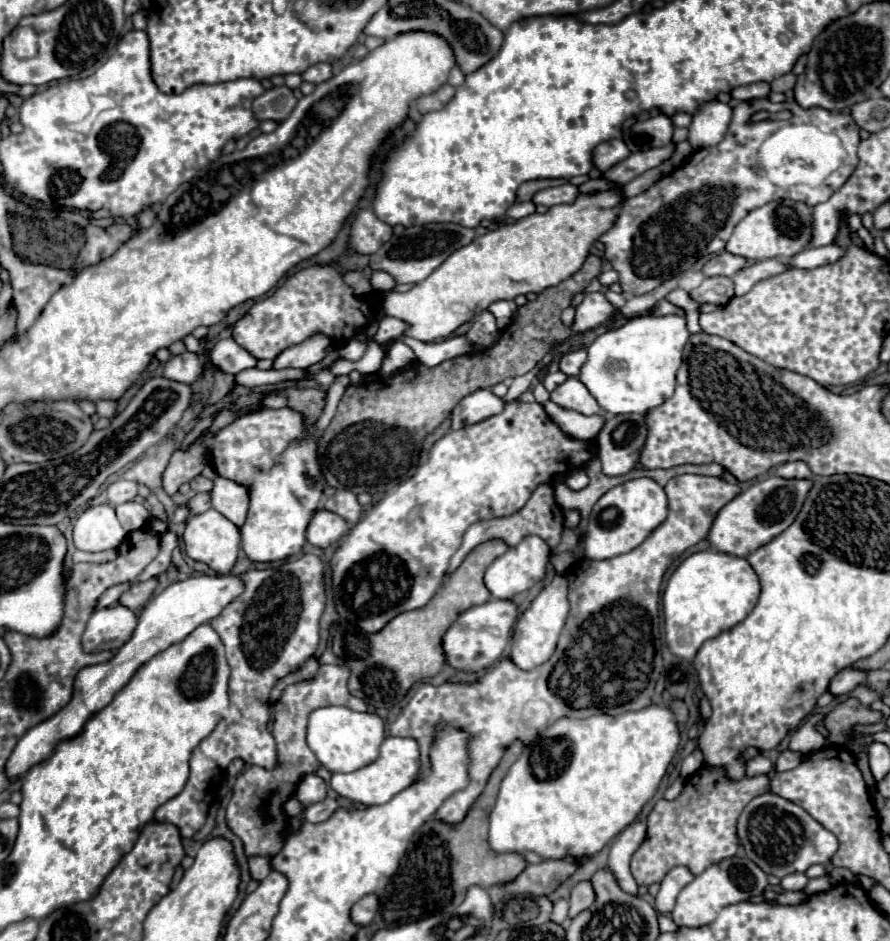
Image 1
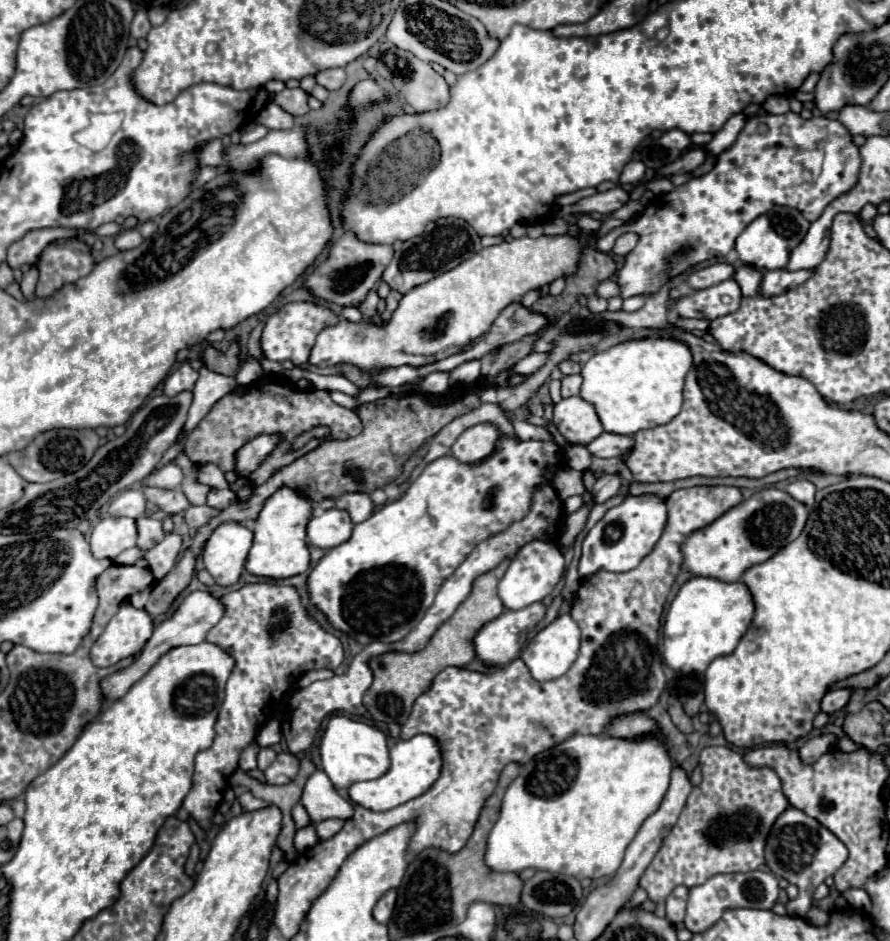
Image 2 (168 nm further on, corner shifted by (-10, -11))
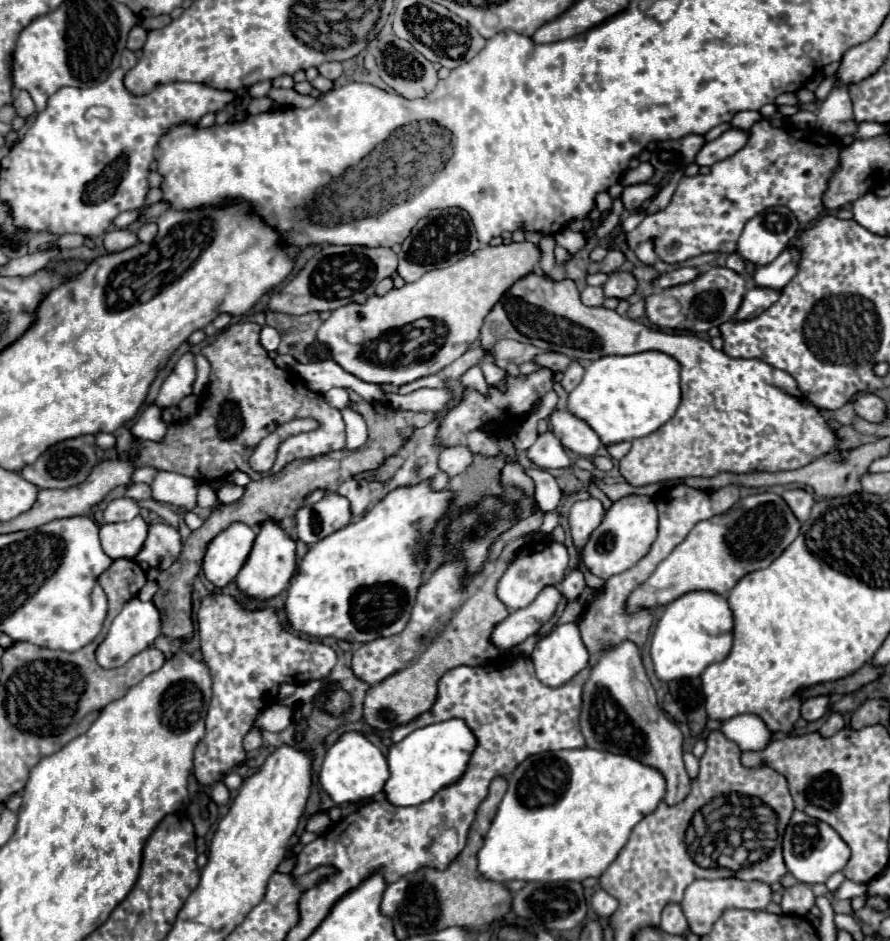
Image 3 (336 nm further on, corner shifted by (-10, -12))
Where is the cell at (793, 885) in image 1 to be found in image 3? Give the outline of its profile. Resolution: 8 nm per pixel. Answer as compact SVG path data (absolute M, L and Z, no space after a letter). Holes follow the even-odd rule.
M794 884L790 888L784 890L784 896L782 896L782 910L784 914L798 914L798 916L804 916L806 910L810 910L814 904L814 894L810 890L810 886L804 886L804 884Z

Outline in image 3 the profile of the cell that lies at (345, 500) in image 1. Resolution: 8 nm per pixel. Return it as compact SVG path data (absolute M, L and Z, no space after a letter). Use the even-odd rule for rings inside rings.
M352 478L352 480L344 482L344 484L338 488L338 494L348 498L350 510L352 510L354 516L364 514L366 508L370 506L370 500L372 500L368 482L366 482L366 480L360 480L360 478Z

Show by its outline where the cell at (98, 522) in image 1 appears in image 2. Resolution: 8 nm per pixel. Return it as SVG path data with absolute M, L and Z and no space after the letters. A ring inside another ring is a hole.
M104 517L90 535L94 557L114 559L122 551L136 545L136 521L128 517Z

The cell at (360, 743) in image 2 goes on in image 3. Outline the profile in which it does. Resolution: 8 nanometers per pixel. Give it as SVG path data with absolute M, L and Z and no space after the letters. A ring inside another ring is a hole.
M344 732L326 752L326 758L320 768L320 784L336 804L358 802L378 794L388 780L388 764L378 746L374 746L360 732Z

